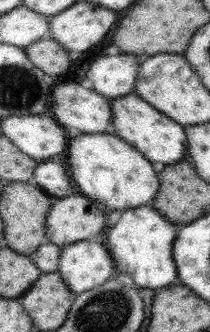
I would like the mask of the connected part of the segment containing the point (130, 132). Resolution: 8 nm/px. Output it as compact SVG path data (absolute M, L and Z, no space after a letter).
M125 95L109 101L111 107L111 125L115 130L115 135L133 145L149 163L163 163L171 165L177 163L185 153L187 153L187 143L183 129L169 121L167 117L159 115L151 105L141 101L137 95Z

